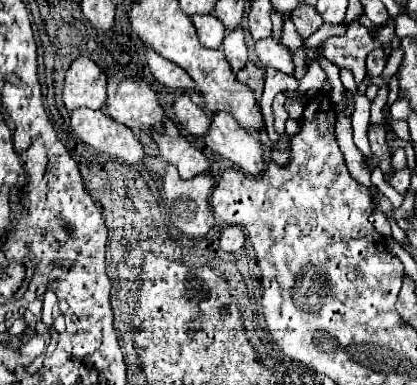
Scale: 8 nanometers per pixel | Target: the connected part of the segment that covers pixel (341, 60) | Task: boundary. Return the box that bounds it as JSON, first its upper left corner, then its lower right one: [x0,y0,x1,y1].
[323,16,395,84]

